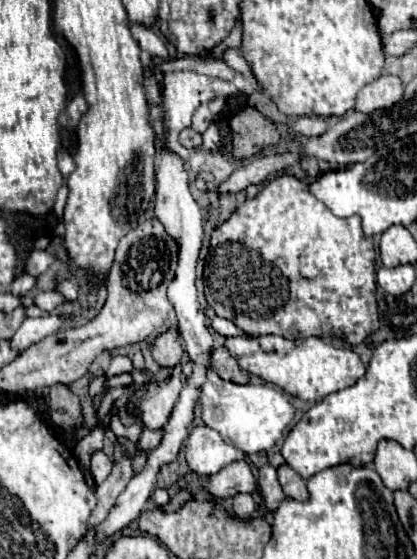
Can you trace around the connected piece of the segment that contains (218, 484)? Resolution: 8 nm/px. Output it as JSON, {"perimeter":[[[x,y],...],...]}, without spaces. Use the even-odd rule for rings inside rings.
{"perimeter":[[[245,460],[239,462],[231,462],[229,466],[225,466],[221,472],[211,474],[203,488],[207,488],[207,492],[213,498],[231,498],[239,492],[255,492],[255,478],[251,472],[251,466]]]}

